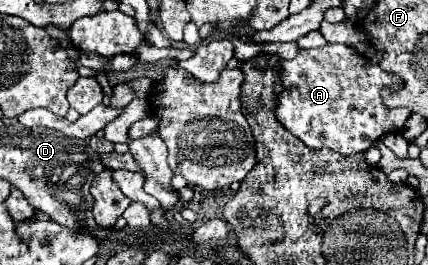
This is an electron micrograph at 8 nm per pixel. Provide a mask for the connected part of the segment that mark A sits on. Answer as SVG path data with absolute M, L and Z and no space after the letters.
M346 44L300 50L294 60L282 62L284 92L278 98L276 116L286 130L310 148L330 148L346 156L364 152L382 134L402 130L410 116L408 110L388 108L380 100L380 90L394 82L396 78L392 74L370 66Z

